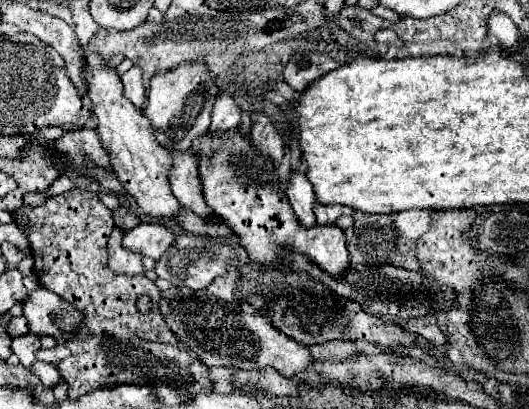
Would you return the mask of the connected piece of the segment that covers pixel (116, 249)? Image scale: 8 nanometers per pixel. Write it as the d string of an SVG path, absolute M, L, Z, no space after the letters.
M114 226L108 240L108 264L118 274L142 274L142 254L134 254L122 246L124 230Z

